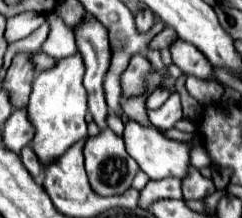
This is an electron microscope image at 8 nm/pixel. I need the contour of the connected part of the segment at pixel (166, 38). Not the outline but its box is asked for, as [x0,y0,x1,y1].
[149,28,178,49]

